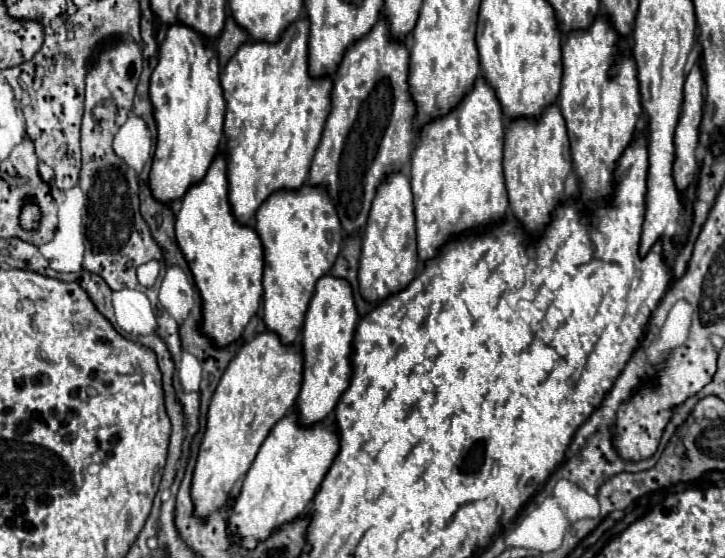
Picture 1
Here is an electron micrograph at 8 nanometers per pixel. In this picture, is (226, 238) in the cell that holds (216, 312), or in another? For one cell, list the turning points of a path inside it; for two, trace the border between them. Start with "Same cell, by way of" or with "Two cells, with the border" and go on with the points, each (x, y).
Same cell, by way of (213, 309)

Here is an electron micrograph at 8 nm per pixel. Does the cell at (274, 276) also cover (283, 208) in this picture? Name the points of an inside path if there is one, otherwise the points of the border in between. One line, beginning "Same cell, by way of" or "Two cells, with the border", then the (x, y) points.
Same cell, by way of (281, 242)

